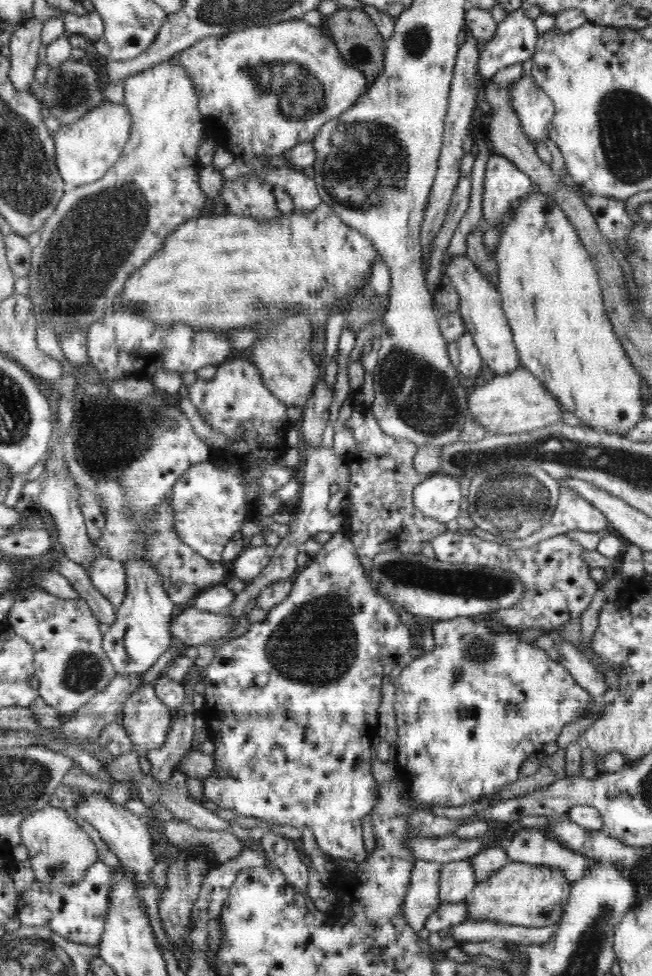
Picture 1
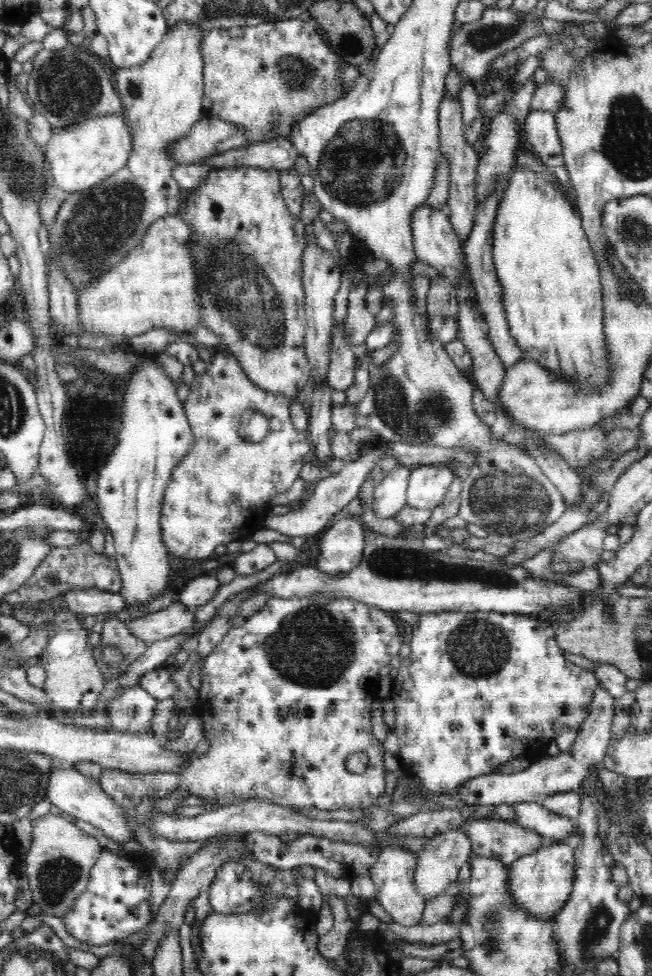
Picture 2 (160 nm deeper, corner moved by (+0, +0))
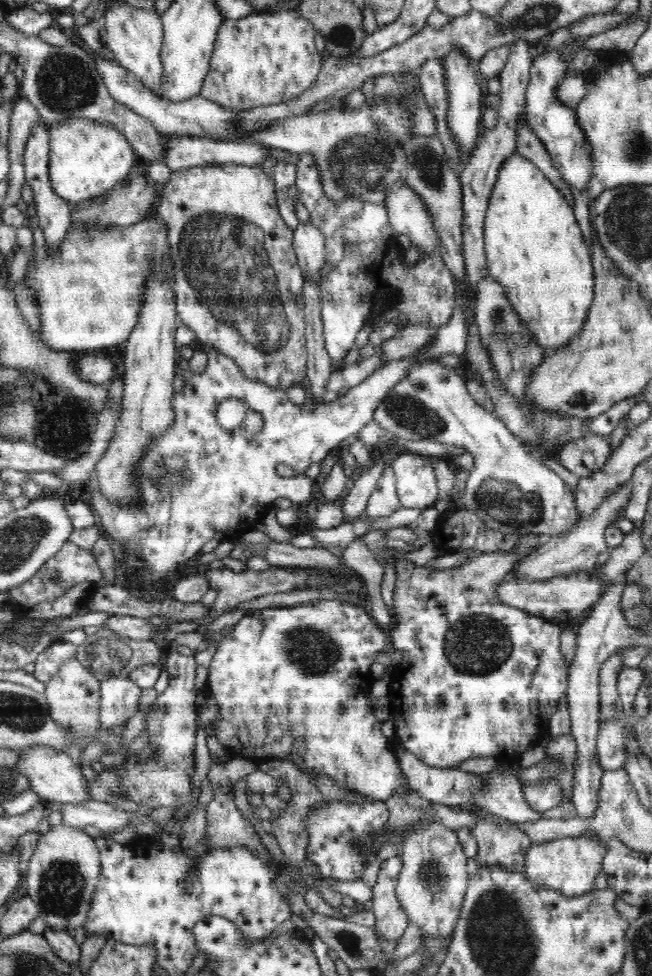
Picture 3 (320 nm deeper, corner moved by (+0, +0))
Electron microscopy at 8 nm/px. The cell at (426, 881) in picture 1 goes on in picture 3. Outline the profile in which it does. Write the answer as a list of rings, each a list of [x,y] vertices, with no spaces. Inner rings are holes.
[[[399,855],[390,857],[381,864],[371,899],[371,912],[376,916],[376,924],[372,930],[378,939],[388,943],[398,941],[410,925],[410,919],[396,897],[400,869]]]

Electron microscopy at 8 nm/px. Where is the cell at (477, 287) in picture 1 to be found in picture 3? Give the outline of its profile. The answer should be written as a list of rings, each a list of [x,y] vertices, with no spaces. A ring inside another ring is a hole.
[[[402,181],[392,183],[386,195],[387,215],[396,234],[406,234],[411,246],[423,249],[424,255],[438,255],[438,235],[432,226],[426,203]]]

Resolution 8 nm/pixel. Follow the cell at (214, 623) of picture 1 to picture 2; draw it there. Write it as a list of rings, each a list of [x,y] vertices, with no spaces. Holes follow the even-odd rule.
[[[177,601],[165,609],[127,620],[125,625],[136,638],[151,645],[157,640],[179,635],[183,630],[190,628],[194,621],[194,610]]]

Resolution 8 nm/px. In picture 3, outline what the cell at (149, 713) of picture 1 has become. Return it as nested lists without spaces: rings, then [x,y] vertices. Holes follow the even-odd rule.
[[[127,676],[113,677],[100,682],[100,725],[106,729],[126,723],[137,712],[142,691]]]

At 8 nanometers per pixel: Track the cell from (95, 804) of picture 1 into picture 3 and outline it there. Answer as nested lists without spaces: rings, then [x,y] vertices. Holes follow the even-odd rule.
[[[38,745],[16,751],[19,753],[19,759],[15,764],[15,769],[27,776],[31,789],[39,795],[43,802],[63,805],[93,799],[89,795],[89,783],[82,776],[81,766],[74,756]]]

